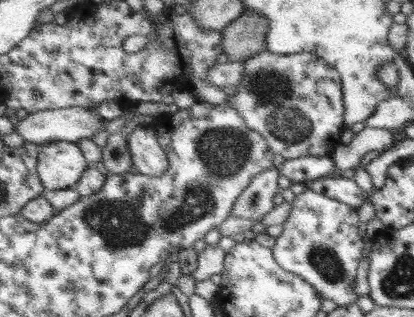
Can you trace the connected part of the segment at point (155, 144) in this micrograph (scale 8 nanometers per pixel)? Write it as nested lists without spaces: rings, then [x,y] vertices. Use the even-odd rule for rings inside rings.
[[[136,127],[129,136],[129,147],[132,163],[141,174],[161,176],[169,169],[169,158],[151,127]]]

